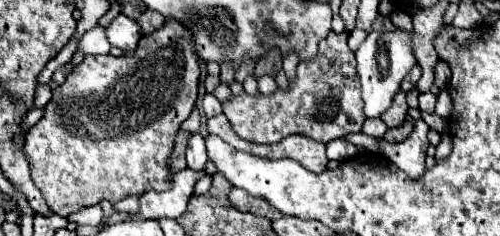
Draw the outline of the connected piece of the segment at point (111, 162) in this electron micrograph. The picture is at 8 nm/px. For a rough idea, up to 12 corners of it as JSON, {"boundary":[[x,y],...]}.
{"boundary":[[177,21],[87,55],[25,137],[67,217],[169,189],[199,57]]}

